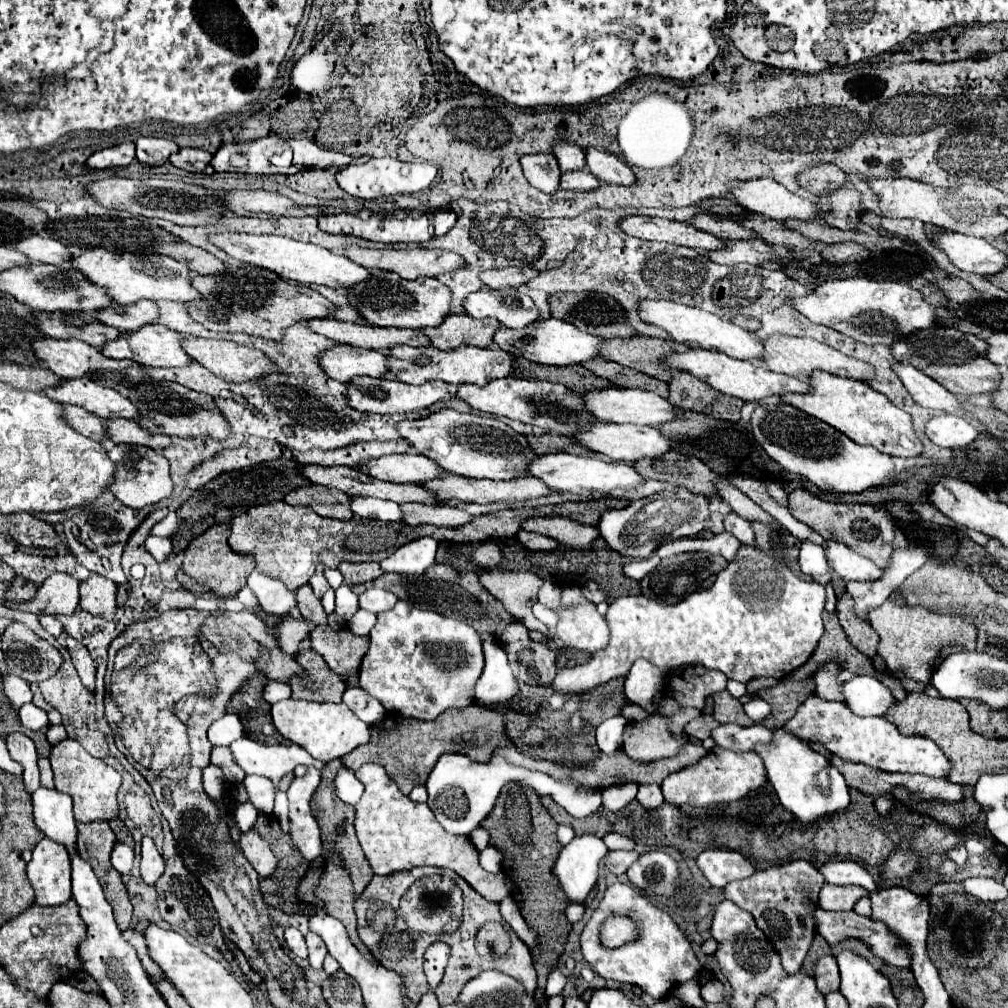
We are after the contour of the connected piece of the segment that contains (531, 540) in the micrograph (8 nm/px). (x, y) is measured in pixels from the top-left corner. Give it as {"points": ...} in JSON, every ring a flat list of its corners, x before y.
{"points":[[521,529,521,531,517,533,517,537,519,537,519,541,521,541,527,549,531,549,531,551,553,551,553,549,559,545,557,539,545,537,545,535,541,535,541,533,531,533,531,531,525,531,525,529]]}

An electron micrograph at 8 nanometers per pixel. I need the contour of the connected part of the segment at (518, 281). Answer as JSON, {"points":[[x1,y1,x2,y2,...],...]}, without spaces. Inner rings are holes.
{"points":[[505,267,505,269,481,271,479,277,487,287,501,289,501,287,521,287,535,275,537,275,537,271,531,267]]}

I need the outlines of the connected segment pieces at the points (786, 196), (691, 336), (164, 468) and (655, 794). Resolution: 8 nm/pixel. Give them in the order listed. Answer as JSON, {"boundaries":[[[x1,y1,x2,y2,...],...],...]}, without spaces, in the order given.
{"boundaries":[[[759,177,749,181,733,181,733,185,729,185,729,191,743,209,765,215,775,221,807,221,817,217,813,201,787,191,781,183,771,179]],[[641,299,637,311,639,311,639,319,643,323,649,323,649,325,665,329,669,333,669,339,673,339,677,343,683,343,687,347,713,349,713,351,725,353,725,355,735,357,735,359,759,359,763,355,761,341,753,333,733,325,731,321,723,321,717,315,711,315,711,313,707,313,703,309,683,305,683,303,675,303,675,301]],[[113,445,109,449,111,461,117,465,117,473,113,475,113,485,109,485,109,491,127,507,141,509,149,503,157,503,171,495,173,483,169,477,169,461,153,451,151,447,137,447,137,445]],[[639,785,639,793,637,793,637,801,645,807,645,809,655,809,659,805,663,805,663,793,659,785]]]}

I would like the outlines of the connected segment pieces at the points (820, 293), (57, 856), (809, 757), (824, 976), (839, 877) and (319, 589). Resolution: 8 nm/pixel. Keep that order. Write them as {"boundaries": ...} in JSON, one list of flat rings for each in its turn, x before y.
{"boundaries":[[[831,279,817,285,809,295,793,299,791,305,817,325,833,327,835,331,867,343,867,345,893,345,901,337,937,325,935,309,923,301,923,295,897,281,873,281,873,279]],[[41,839,33,849,33,859,27,863,27,877,35,889,35,903,43,907,63,905,71,899,71,863,67,849,51,839]],[[777,727,773,729,773,741,765,749,755,749,765,761,765,769,771,785,775,787,781,805,791,811,801,823,815,823,819,817,845,809,849,805,849,787,843,775,829,763,827,757,817,753,803,739]],[[823,957,815,965,815,981,817,989,827,995,831,991,839,991,839,967,833,957]],[[831,861,819,867,819,871,825,877,825,883,831,885,863,885,869,891,877,889,873,877,865,871,863,865,855,861]],[[318,564,315,575,309,579,309,585,313,587,313,593,317,595,317,597,323,597,323,593,329,589,329,583,327,583,327,579,323,577,324,565]]]}

